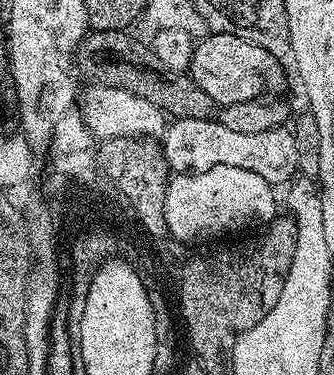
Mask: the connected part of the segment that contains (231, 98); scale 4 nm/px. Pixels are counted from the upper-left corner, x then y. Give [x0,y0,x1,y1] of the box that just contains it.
[187,32,285,107]

